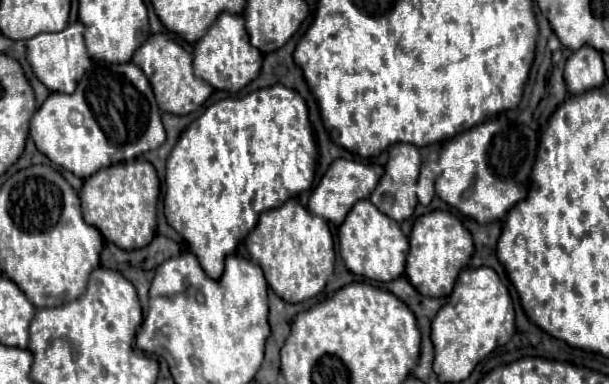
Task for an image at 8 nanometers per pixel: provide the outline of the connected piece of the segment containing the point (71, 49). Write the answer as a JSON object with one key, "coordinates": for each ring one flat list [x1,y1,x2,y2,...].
{"coordinates":[[74,23,60,33,40,33,26,41,28,47,28,63,34,75,54,93,72,93,82,75,92,67,92,59,84,47,84,25]]}

